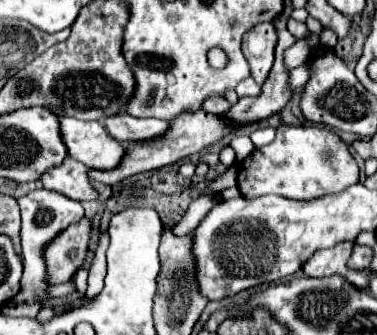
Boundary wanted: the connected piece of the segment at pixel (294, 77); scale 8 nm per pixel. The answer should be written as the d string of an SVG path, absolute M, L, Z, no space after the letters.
M305 61L303 65L299 65L291 71L291 87L299 91L307 83L307 79L309 79L309 61Z

